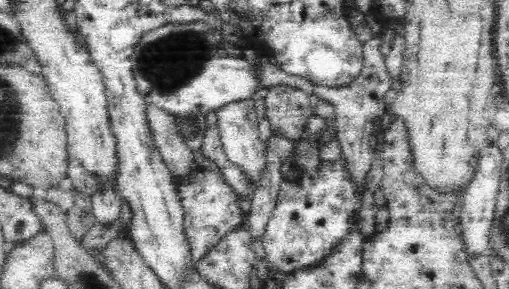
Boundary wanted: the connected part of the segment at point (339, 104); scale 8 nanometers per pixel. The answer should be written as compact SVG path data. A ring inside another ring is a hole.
M372 37L363 45L363 68L361 74L354 78L350 84L342 87L324 87L312 84L304 77L292 77L284 73L278 66L274 66L270 60L252 59L259 70L258 84L260 88L268 89L270 86L286 84L290 87L305 91L308 95L316 94L321 101L332 104L335 109L334 129L336 138L341 146L342 156L348 158L348 168L351 168L352 179L362 182L367 178L373 162L373 153L370 146L370 137L377 133L380 118L389 110L384 101L384 96L396 85L390 77L385 66L385 57L380 53L380 46L384 43L382 38Z

